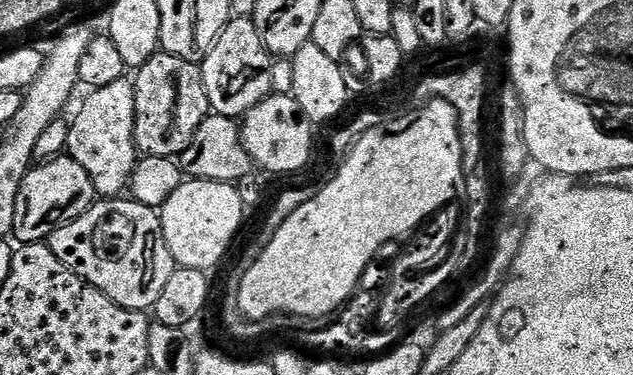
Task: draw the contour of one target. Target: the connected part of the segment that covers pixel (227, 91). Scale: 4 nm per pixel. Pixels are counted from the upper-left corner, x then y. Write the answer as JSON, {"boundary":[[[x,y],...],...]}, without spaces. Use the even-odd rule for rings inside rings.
{"boundary":[[[233,18],[223,28],[218,42],[209,50],[209,54],[202,62],[205,94],[211,103],[211,111],[217,116],[242,118],[246,116],[255,104],[260,104],[271,91],[271,61],[273,57],[266,46],[261,42],[261,34],[257,34],[257,26],[251,18]]]}

